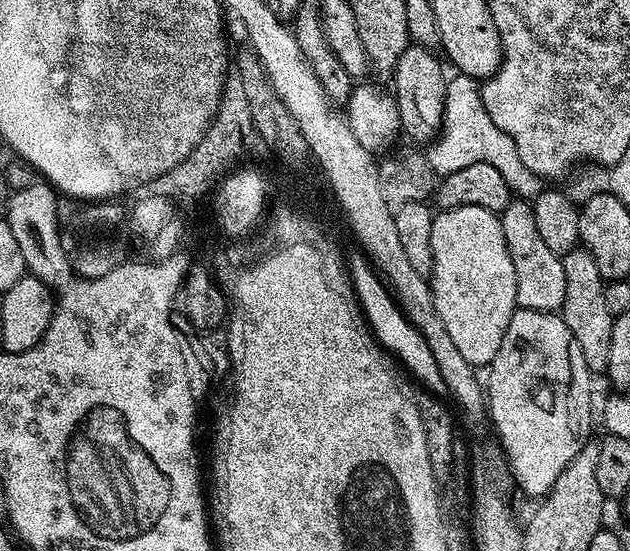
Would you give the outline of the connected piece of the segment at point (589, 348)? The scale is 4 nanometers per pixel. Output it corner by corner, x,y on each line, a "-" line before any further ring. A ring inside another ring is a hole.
582,246
570,250
562,259
566,270
566,298
562,309
564,321
572,335
573,345
580,356
586,358
589,372
603,373
610,358
610,330
614,319
610,309
606,307
604,275
598,270
598,262
594,262
594,254
590,254

